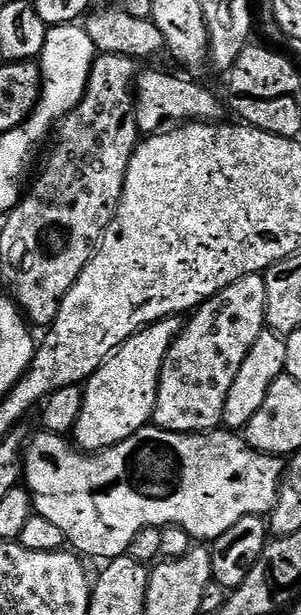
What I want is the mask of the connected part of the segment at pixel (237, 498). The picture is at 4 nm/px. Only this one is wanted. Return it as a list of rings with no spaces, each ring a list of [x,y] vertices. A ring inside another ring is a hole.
[[[149,423],[141,431],[129,435],[121,443],[113,447],[103,449],[100,453],[85,453],[76,447],[67,437],[58,437],[56,433],[39,431],[39,434],[32,436],[26,442],[22,452],[21,477],[25,482],[25,488],[31,492],[31,507],[38,516],[49,519],[61,531],[66,544],[70,546],[76,554],[83,557],[94,557],[96,559],[110,559],[112,557],[122,557],[126,554],[129,543],[133,543],[133,535],[142,529],[162,529],[164,527],[174,527],[185,531],[199,543],[210,543],[216,541],[233,523],[237,523],[242,517],[263,517],[270,514],[279,498],[279,486],[283,480],[285,465],[280,458],[271,456],[270,453],[259,453],[247,444],[246,440],[235,431],[212,431],[209,433],[174,433],[159,429],[154,423]]]

